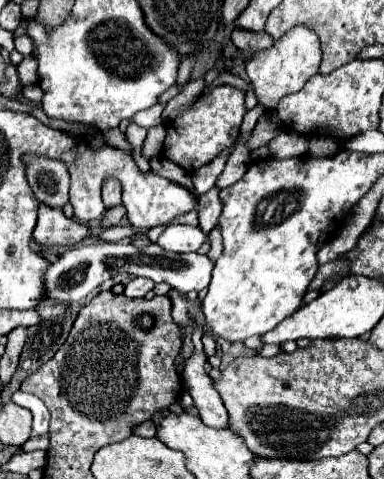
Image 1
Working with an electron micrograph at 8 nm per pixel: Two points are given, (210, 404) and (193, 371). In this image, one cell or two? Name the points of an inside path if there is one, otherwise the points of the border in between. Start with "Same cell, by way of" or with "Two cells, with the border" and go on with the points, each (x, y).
Same cell, by way of (202, 388)

